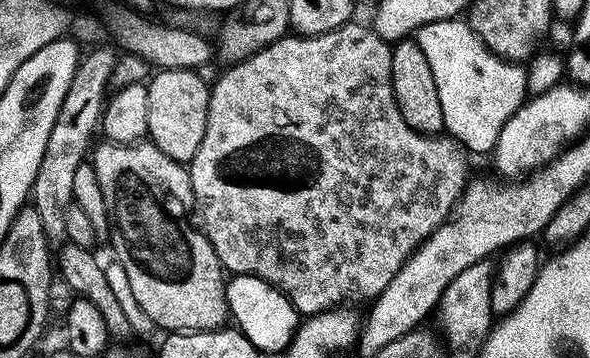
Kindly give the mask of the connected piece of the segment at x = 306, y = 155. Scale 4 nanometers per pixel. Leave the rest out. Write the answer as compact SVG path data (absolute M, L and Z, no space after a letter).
M350 20L344 22L339 28L335 28L331 32L323 32L319 36L286 36L275 40L275 44L271 44L267 48L263 48L259 53L251 55L247 60L230 65L229 70L216 83L212 83L209 92L209 107L207 108L207 128L203 132L203 140L199 144L199 152L195 152L195 156L187 164L189 171L188 189L191 191L192 201L197 202L197 206L201 209L201 222L205 239L211 244L211 248L215 252L215 256L221 261L222 267L230 275L250 274L253 277L262 278L267 284L273 285L279 292L285 294L287 300L291 302L297 313L301 316L311 314L321 314L325 310L332 310L340 307L342 304L357 304L353 302L372 303L387 288L387 284L391 284L391 280L399 272L399 268L403 268L403 264L407 261L417 249L421 247L425 239L433 235L441 225L452 215L460 197L465 193L465 187L470 181L469 162L467 150L462 143L456 142L455 139L448 136L434 136L431 134L420 134L415 132L415 128L411 128L407 124L407 120L403 120L403 116L399 116L399 108L395 104L395 92L391 88L391 52L392 45L385 39L377 35L377 31L372 25L365 26L358 20Z

